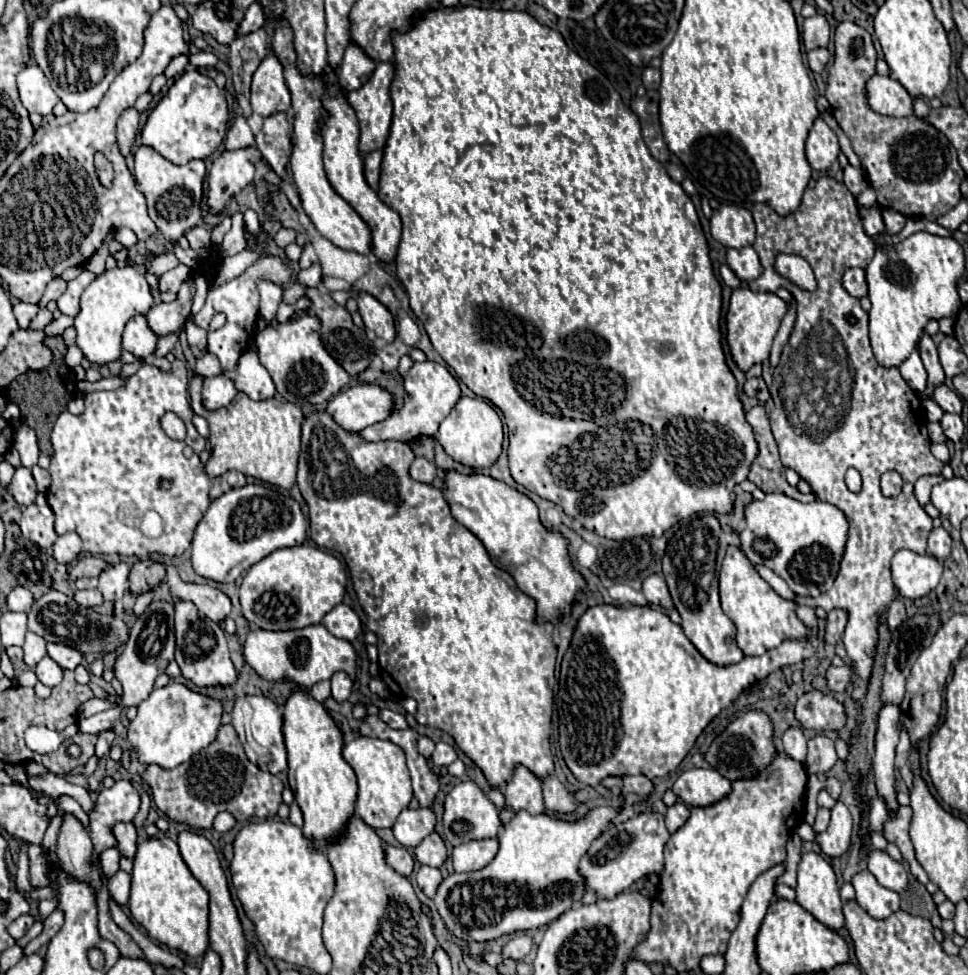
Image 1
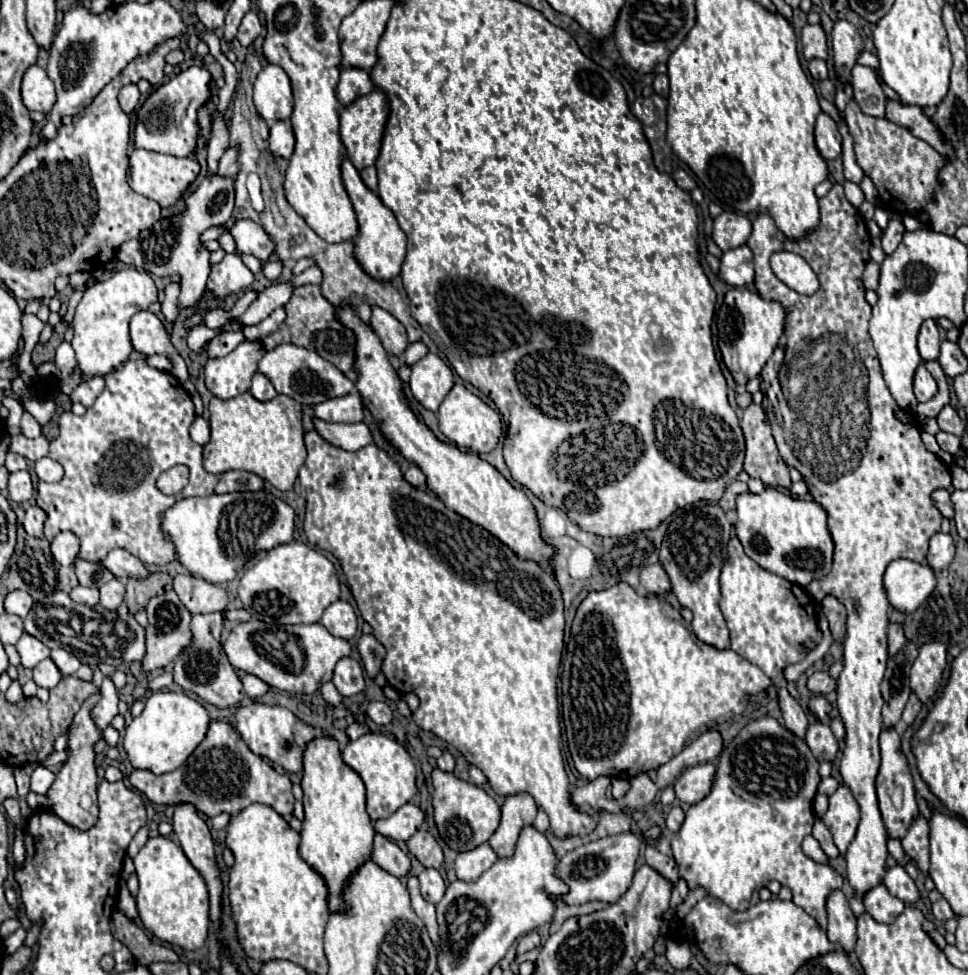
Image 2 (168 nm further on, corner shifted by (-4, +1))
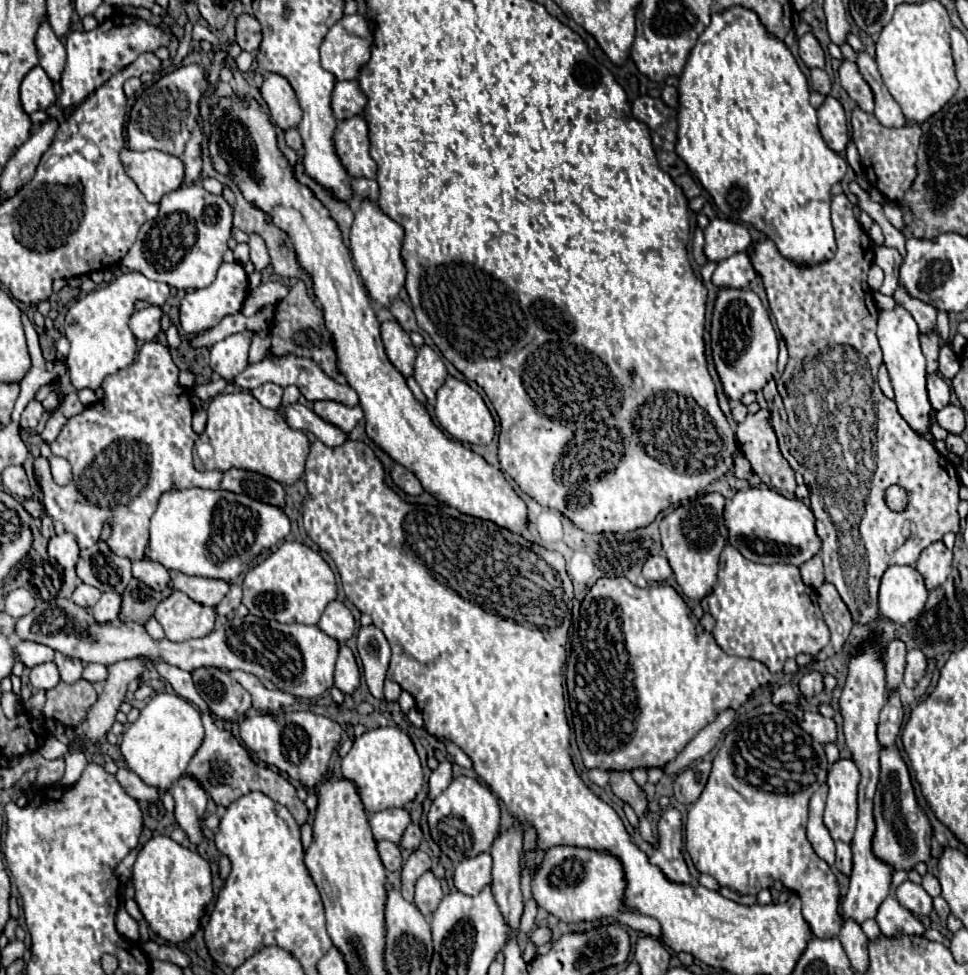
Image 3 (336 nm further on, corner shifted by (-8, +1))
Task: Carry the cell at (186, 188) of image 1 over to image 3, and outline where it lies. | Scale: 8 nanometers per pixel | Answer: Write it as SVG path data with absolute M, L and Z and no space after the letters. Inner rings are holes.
M123 147L119 159L125 173L135 181L149 203L159 203L165 193L179 189L183 183L183 161L169 153L157 149L139 153Z

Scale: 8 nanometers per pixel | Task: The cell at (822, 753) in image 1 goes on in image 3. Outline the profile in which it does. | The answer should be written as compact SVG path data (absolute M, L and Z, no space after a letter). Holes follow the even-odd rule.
M797 711L799 725L819 743L833 743L837 739L837 729L835 721L823 717L821 713L811 713L811 711Z

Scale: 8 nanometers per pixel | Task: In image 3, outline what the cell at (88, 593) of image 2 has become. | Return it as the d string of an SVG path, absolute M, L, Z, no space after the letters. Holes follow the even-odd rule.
M81 583L81 585L73 591L73 597L71 597L71 599L73 599L79 607L83 607L83 609L91 609L91 607L99 601L99 597L101 597L101 591L99 591L99 589Z

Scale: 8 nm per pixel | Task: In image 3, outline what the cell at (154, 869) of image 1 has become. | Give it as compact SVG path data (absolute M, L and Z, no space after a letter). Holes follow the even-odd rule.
M151 837L137 855L133 865L135 901L149 927L165 941L187 941L203 917L205 905L211 901L211 869L209 863L195 851L175 843L171 837Z

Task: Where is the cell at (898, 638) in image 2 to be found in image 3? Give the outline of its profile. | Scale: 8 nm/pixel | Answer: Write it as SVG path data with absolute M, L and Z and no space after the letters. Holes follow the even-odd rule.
M893 639L887 647L885 655L885 681L887 691L895 691L903 683L903 669L905 669L905 645L899 639Z

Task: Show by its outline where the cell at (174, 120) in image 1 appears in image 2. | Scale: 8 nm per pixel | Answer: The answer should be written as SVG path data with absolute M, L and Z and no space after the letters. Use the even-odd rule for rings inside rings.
M189 67L157 87L141 111L137 113L135 125L135 147L143 147L149 151L173 155L173 157L193 157L197 153L199 139L199 123L197 111L203 101L211 99L211 73L203 67Z

